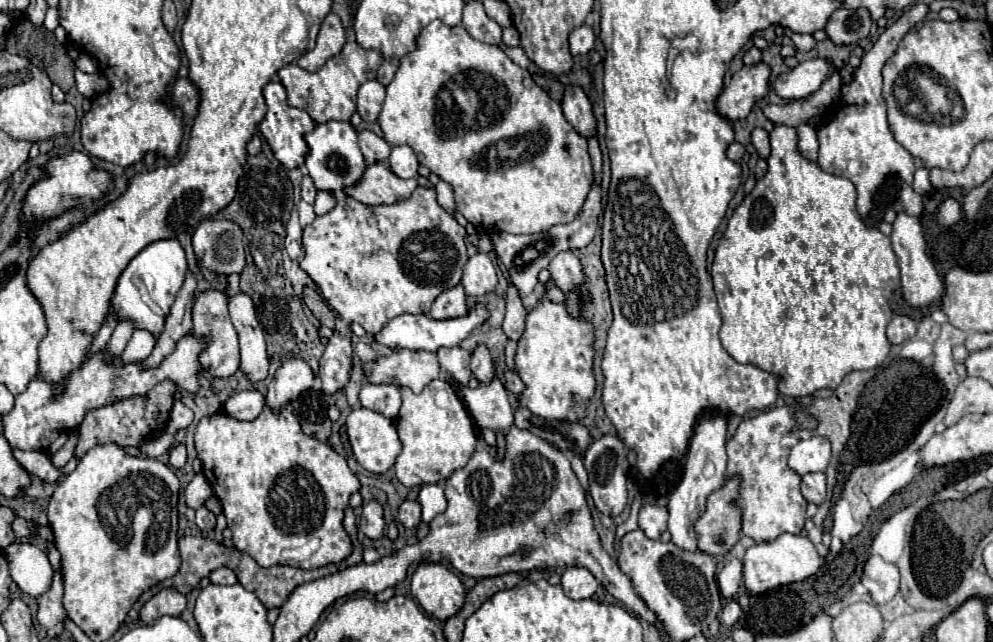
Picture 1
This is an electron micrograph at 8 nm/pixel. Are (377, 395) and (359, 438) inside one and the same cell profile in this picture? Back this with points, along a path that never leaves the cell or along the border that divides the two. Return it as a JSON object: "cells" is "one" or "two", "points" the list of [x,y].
{"cells":"two","points":[[360,407],[371,409],[372,411],[376,411],[376,413],[380,413],[380,415],[383,415],[384,417],[395,420]]}

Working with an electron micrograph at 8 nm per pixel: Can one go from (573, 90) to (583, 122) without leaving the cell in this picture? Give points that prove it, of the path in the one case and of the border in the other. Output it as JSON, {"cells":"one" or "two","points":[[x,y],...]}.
{"cells":"one","points":[[584,109]]}

